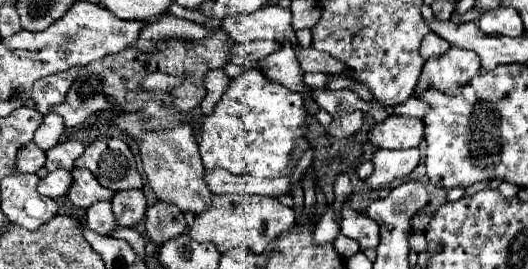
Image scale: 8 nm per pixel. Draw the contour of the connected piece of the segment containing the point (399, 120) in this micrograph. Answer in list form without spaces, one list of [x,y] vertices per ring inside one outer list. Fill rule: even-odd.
[[[400,115],[386,117],[382,123],[376,123],[368,133],[368,141],[374,147],[382,149],[418,147],[422,137],[424,137],[424,121]]]

